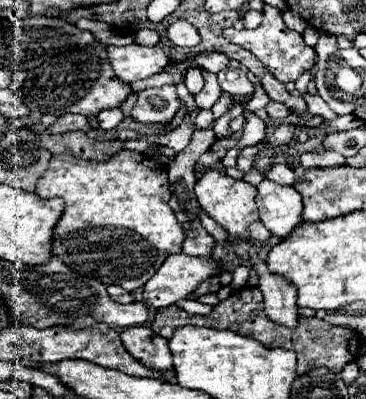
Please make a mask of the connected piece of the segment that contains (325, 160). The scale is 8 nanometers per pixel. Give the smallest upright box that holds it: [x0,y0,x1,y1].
[301,152,345,168]

